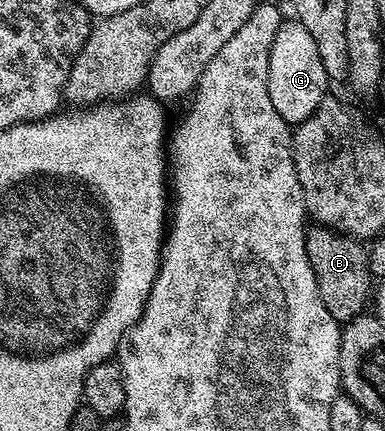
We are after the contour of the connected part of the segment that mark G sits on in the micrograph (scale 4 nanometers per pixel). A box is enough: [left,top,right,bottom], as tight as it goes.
[269,20,330,126]

